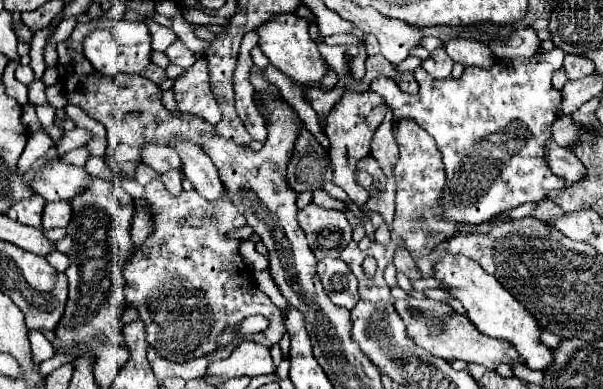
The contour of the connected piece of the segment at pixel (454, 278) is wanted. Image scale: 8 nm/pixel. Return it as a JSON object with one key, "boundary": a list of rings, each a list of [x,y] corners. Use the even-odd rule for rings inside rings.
{"boundary":[[[445,255],[435,261],[433,277],[445,287],[447,293],[451,293],[457,301],[461,301],[461,305],[467,311],[467,317],[481,333],[509,341],[517,349],[517,353],[525,359],[525,365],[529,369],[543,371],[547,365],[551,365],[553,349],[539,343],[541,327],[537,325],[537,319],[519,301],[515,301],[515,297],[509,295],[507,289],[503,289],[493,275],[485,273],[479,263],[463,255]]]}

